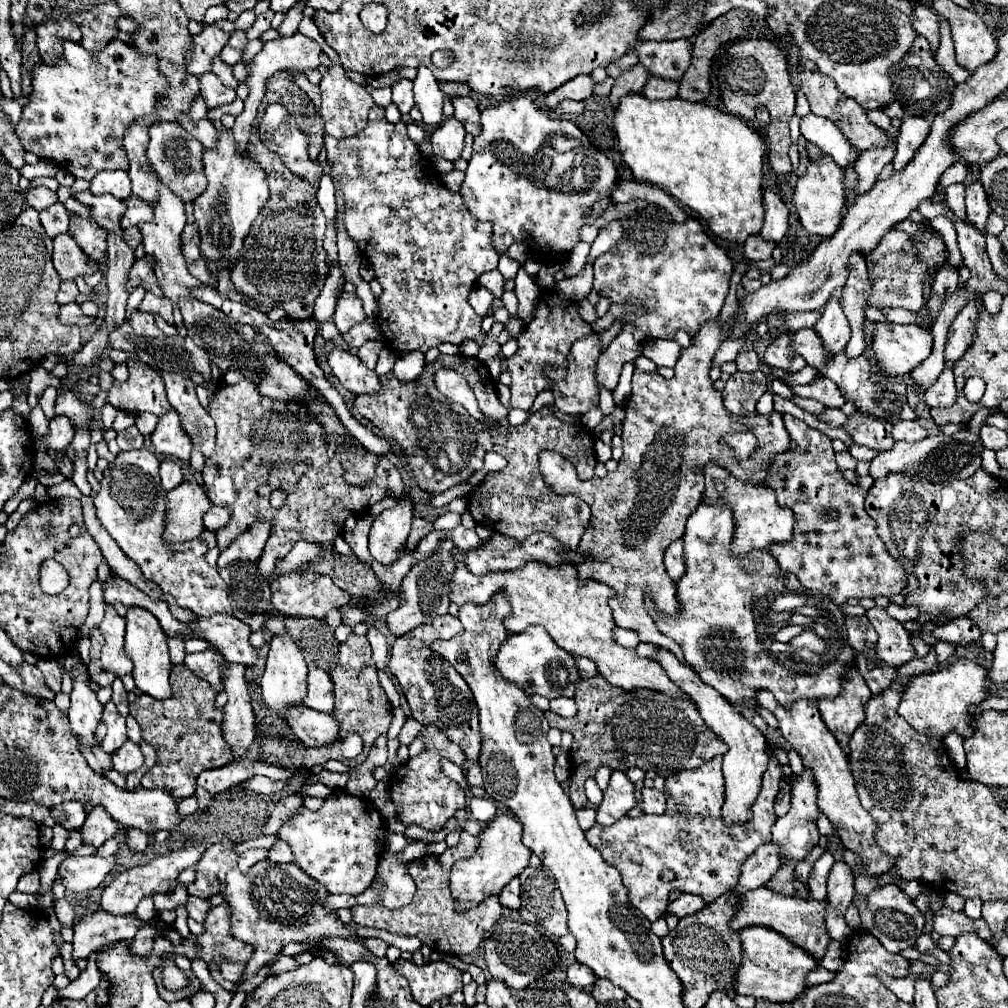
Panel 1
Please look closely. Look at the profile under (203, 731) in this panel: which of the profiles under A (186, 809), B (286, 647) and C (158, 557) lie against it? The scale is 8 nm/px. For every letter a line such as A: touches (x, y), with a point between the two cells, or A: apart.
A: touches (185, 797)
B: apart
C: apart

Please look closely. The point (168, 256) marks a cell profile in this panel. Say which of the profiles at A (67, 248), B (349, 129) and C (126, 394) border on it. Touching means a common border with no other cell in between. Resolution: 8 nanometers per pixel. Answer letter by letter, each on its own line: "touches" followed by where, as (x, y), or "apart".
A: apart
B: apart
C: apart

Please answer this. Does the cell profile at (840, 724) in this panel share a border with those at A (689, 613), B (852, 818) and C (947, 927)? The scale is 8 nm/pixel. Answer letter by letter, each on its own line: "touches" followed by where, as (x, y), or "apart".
A: touches (841, 686)
B: touches (829, 730)
C: apart

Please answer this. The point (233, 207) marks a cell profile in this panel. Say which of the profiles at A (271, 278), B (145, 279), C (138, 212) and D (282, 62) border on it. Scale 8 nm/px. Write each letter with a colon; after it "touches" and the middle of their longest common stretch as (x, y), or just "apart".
A: touches (261, 208)
B: apart
C: apart
D: touches (236, 142)

